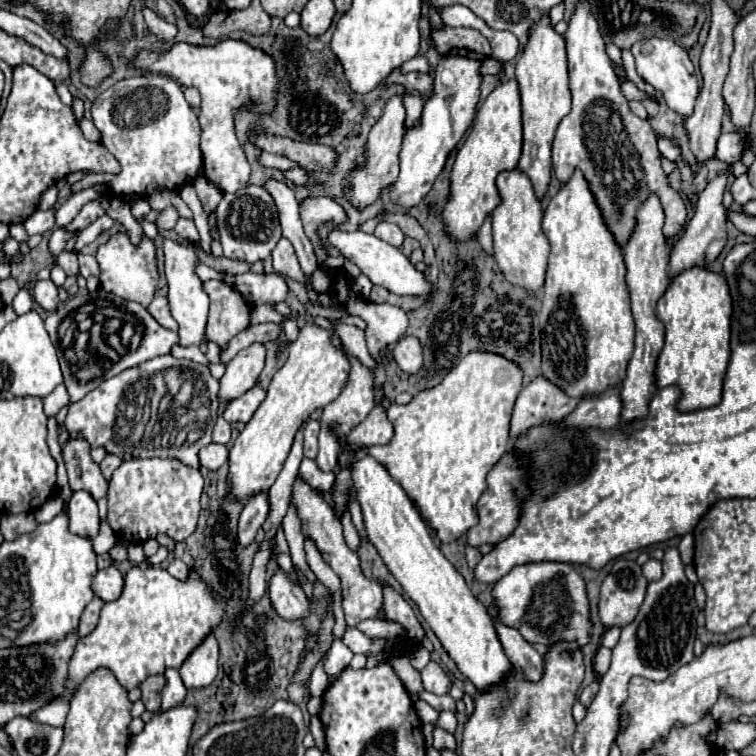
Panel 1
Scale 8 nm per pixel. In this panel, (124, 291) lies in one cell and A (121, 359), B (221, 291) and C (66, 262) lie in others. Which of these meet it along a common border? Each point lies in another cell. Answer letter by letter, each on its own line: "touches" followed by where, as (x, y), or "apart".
A: touches (123, 298)
B: apart
C: apart

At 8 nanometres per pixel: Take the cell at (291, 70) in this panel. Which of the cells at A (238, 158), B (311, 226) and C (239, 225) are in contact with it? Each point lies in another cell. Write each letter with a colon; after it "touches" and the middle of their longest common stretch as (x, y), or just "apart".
A: touches (251, 111)
B: touches (333, 200)
C: touches (256, 184)

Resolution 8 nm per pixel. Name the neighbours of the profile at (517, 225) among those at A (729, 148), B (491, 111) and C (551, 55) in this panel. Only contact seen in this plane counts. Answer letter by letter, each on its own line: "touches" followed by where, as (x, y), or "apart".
A: apart
B: touches (497, 187)
C: touches (531, 182)

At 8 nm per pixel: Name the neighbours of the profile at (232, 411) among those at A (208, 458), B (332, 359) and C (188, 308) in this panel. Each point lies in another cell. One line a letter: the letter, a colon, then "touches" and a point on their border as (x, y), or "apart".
A: apart
B: touches (257, 408)
C: apart

